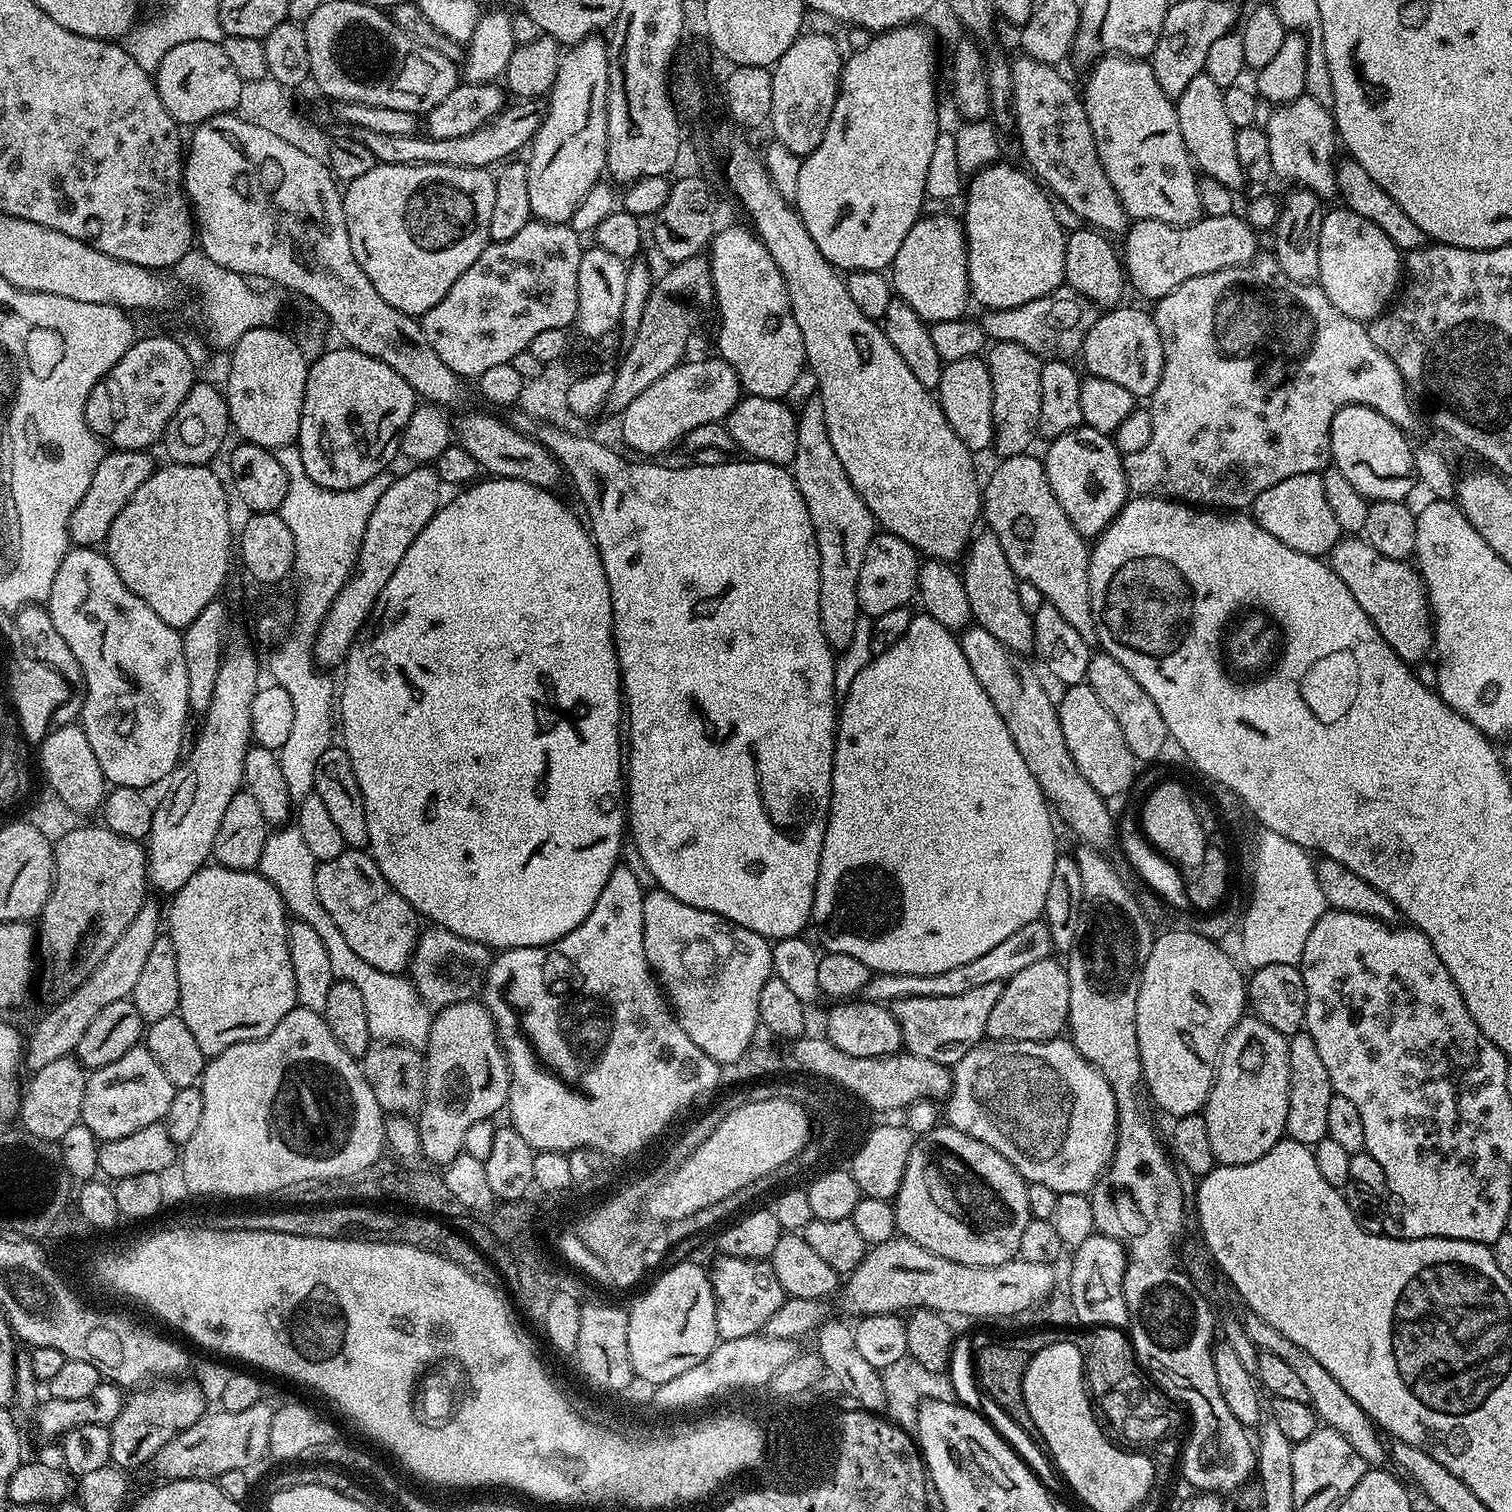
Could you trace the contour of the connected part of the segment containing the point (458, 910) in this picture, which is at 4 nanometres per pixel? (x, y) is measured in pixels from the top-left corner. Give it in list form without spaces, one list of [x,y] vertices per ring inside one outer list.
[[[484,478],[471,486],[465,487],[452,501],[441,503],[440,509],[430,518],[430,522],[410,542],[410,550],[406,550],[406,558],[398,562],[398,570],[390,577],[390,582],[382,586],[382,594],[378,594],[378,602],[372,608],[372,614],[364,621],[363,628],[348,647],[348,655],[344,657],[344,689],[338,692],[338,724],[344,727],[342,747],[350,754],[350,762],[354,766],[354,774],[358,778],[358,786],[362,790],[362,798],[366,806],[366,826],[368,827],[368,848],[386,882],[410,902],[410,906],[425,921],[437,928],[445,928],[462,938],[470,938],[470,942],[485,944],[490,950],[507,950],[509,948],[529,948],[530,946],[546,946],[553,944],[558,938],[570,934],[582,922],[586,922],[586,914],[594,910],[594,902],[598,902],[598,894],[602,894],[602,886],[606,886],[606,878],[618,867],[616,860],[620,856],[620,843],[626,840],[626,776],[622,771],[622,685],[620,682],[620,663],[616,657],[616,643],[612,637],[612,595],[606,582],[606,570],[602,566],[600,552],[596,541],[592,539],[589,529],[556,497],[555,491],[539,488],[530,482],[506,480],[503,478]]]

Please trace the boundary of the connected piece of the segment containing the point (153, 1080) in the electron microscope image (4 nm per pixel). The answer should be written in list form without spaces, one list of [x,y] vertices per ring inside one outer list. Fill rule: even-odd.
[[[137,1046],[126,1050],[118,1062],[110,1062],[110,1066],[102,1066],[89,1075],[80,1118],[101,1142],[126,1138],[126,1134],[134,1134],[142,1126],[161,1123],[170,1110],[170,1102],[174,1102],[175,1093],[176,1087],[166,1078],[162,1066],[154,1062],[154,1054]]]

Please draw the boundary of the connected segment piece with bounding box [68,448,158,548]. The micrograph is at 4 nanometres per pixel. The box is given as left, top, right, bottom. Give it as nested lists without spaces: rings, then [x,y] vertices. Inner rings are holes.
[[[125,448],[105,451],[102,462],[98,462],[98,470],[94,470],[94,478],[90,478],[86,494],[82,494],[82,502],[78,502],[74,514],[70,514],[68,538],[75,547],[96,548],[107,541],[114,518],[122,514],[122,506],[134,498],[134,490],[138,490],[138,486],[142,486],[142,482],[156,471],[158,464],[152,461],[152,454],[148,450]]]

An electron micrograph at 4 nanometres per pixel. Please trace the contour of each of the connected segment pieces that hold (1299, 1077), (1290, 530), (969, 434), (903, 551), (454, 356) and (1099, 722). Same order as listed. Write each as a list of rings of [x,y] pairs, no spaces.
[[[1306,1030],[1295,1032],[1288,1040],[1288,1053],[1290,1054],[1290,1094],[1288,1095],[1288,1113],[1284,1130],[1287,1139],[1314,1146],[1318,1142],[1322,1142],[1322,1138],[1328,1134],[1326,1109],[1330,1107],[1330,1098],[1334,1095],[1330,1074],[1326,1074],[1326,1065],[1322,1063],[1322,1058],[1318,1054],[1318,1046],[1314,1046],[1314,1038],[1310,1038],[1310,1034]]]
[[[1319,472],[1294,474],[1294,478],[1285,478],[1283,482],[1278,482],[1278,486],[1270,486],[1270,490],[1262,490],[1262,494],[1258,494],[1256,501],[1250,505],[1250,515],[1258,522],[1258,526],[1262,526],[1262,530],[1274,534],[1278,542],[1290,546],[1290,550],[1298,550],[1298,554],[1327,557],[1332,547],[1342,539],[1338,521],[1334,518],[1334,510],[1330,510],[1330,502],[1326,502],[1326,490],[1322,486],[1322,475]]]
[[[980,356],[947,361],[942,370],[940,385],[934,392],[939,399],[940,409],[964,445],[973,454],[980,454],[987,448],[989,451],[994,444],[994,390],[987,363]]]
[[[877,531],[870,546],[866,546],[866,559],[858,570],[858,606],[865,617],[875,618],[890,610],[911,605],[917,595],[921,557],[916,549],[893,532]]]
[[[531,219],[514,238],[492,240],[478,254],[478,262],[462,274],[446,290],[446,298],[419,317],[420,329],[434,346],[434,354],[446,362],[454,374],[465,378],[479,378],[493,366],[511,365],[515,356],[524,356],[530,342],[542,330],[571,329],[578,314],[578,262],[582,251],[581,233],[571,223],[551,224],[545,220]]]
[[[1087,682],[1069,684],[1063,691],[1058,696],[1056,713],[1062,726],[1062,738],[1066,738],[1066,746],[1082,778],[1086,778],[1086,782],[1090,782],[1102,797],[1127,793],[1136,781],[1138,761],[1130,746],[1126,746],[1126,738],[1122,738],[1122,730],[1118,722],[1114,722],[1114,714],[1102,706],[1098,694],[1094,694]]]

